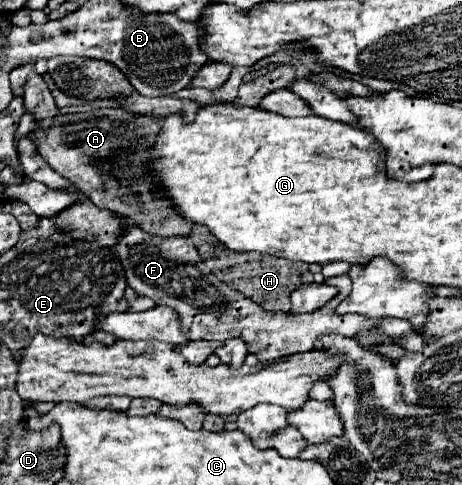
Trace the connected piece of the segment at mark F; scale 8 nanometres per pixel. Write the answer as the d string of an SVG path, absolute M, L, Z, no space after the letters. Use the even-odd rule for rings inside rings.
M128 218L126 232L120 236L116 246L116 256L120 258L128 286L138 294L156 300L160 306L168 306L180 314L182 332L190 340L228 340L242 338L250 354L256 354L260 362L278 360L298 352L308 352L316 338L322 334L342 334L358 336L358 330L370 324L370 318L358 314L338 316L336 307L352 289L351 279L347 274L326 279L326 283L336 287L339 293L326 306L310 314L284 314L284 312L266 312L260 304L252 302L238 290L224 286L214 274L202 270L202 258L196 254L196 248L188 236L178 236L178 248L174 246L176 238L162 238L140 230L130 224Z

